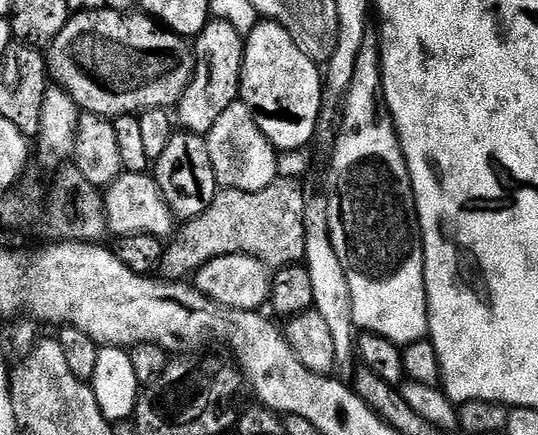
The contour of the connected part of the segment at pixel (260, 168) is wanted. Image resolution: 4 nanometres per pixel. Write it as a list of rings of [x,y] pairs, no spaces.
[[[234,100],[217,120],[213,121],[208,132],[208,149],[215,166],[217,183],[223,189],[242,190],[256,193],[270,187],[279,179],[279,151],[257,126],[255,113],[243,100]]]

